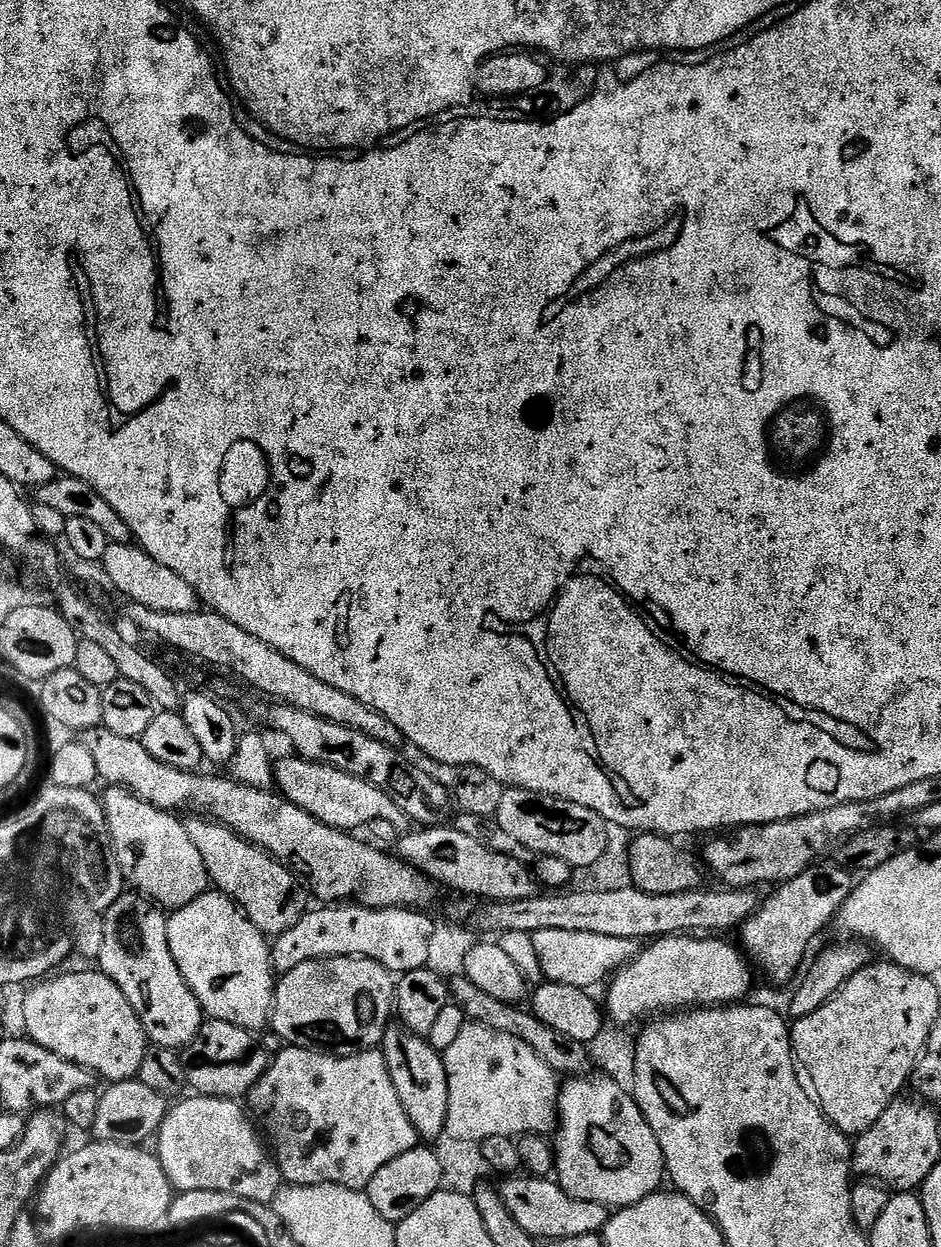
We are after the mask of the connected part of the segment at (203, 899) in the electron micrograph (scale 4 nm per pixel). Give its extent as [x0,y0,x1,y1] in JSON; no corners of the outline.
[168,890,274,1034]

